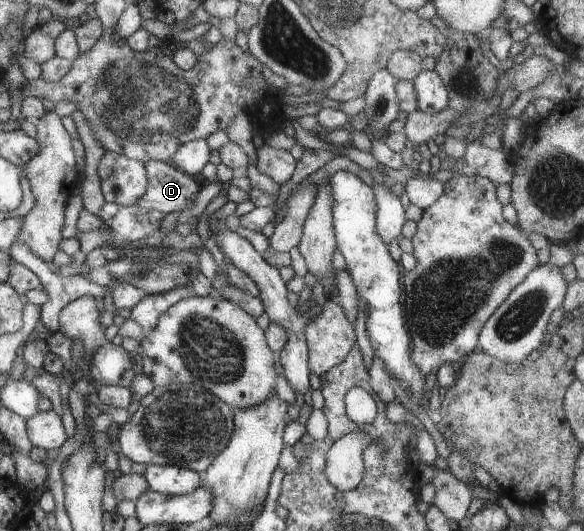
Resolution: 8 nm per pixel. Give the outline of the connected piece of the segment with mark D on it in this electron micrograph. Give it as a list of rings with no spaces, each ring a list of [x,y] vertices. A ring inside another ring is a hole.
[[[149,160],[144,162],[143,165],[148,171],[148,190],[134,206],[146,209],[148,212],[158,210],[164,215],[184,212],[192,207],[195,198],[201,191],[201,187],[190,175],[183,173],[171,163],[162,162],[161,160]]]

